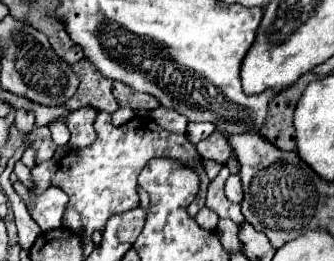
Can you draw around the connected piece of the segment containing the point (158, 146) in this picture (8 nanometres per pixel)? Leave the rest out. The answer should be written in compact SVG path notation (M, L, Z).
M99 111L95 129L97 129L95 143L85 149L69 151L61 159L57 173L53 173L51 177L51 187L59 187L69 195L69 203L63 213L63 227L71 229L77 235L87 235L87 237L91 237L95 231L103 233L109 217L139 205L137 175L155 157L177 159L183 165L193 168L199 175L201 184L196 199L189 205L187 211L191 217L195 217L197 211L205 207L210 179L199 165L199 155L195 153L195 145L191 145L185 135L169 133L159 125L155 125L151 119L139 119L139 117L133 117L121 127L113 127L111 115L105 111Z

